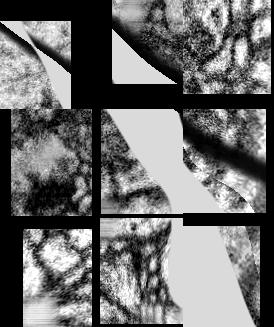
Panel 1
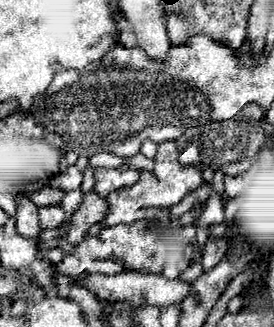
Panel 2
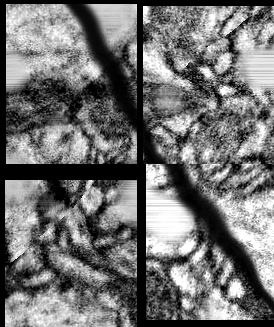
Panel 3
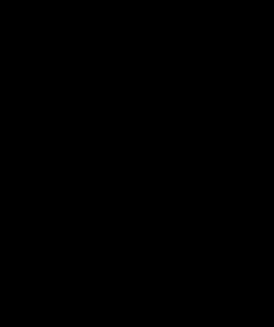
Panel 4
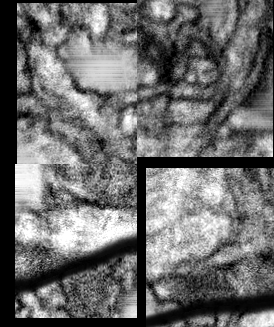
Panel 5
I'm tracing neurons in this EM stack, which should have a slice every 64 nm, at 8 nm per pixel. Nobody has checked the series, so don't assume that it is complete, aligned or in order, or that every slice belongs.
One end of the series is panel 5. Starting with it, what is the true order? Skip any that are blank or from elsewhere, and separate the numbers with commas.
5, 2, 1, 3

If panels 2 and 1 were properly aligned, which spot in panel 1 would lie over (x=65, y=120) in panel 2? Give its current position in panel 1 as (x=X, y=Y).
(x=80, y=128)

